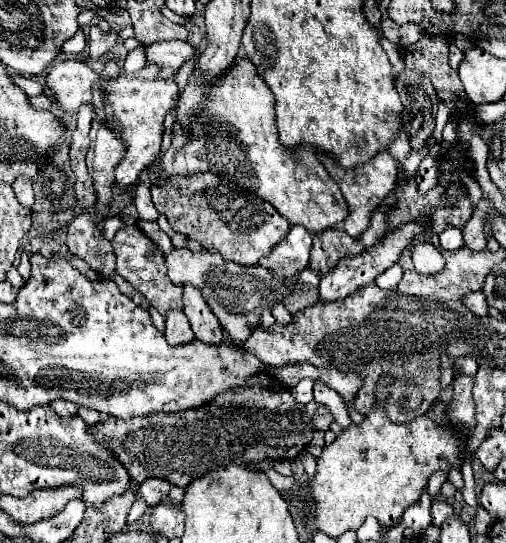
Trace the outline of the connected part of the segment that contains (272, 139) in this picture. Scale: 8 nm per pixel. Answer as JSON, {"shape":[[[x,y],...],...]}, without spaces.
{"shape":[[[236,56],[228,72],[210,84],[202,116],[188,126],[174,122],[172,130],[172,144],[162,158],[158,180],[174,174],[198,172],[212,172],[230,178],[274,204],[292,226],[302,224],[312,234],[338,228],[346,218],[346,200],[338,184],[316,158],[314,148],[302,144],[290,152],[278,140],[274,94],[248,56]]]}

